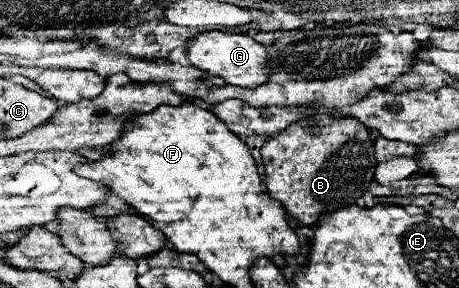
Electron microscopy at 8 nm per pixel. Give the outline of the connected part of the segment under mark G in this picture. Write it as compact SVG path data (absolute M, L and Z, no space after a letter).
M219 30L203 32L189 42L187 58L195 68L211 72L213 76L223 78L227 84L241 88L257 88L265 84L271 74L265 46L255 42L249 34L241 34L241 32L219 32Z

